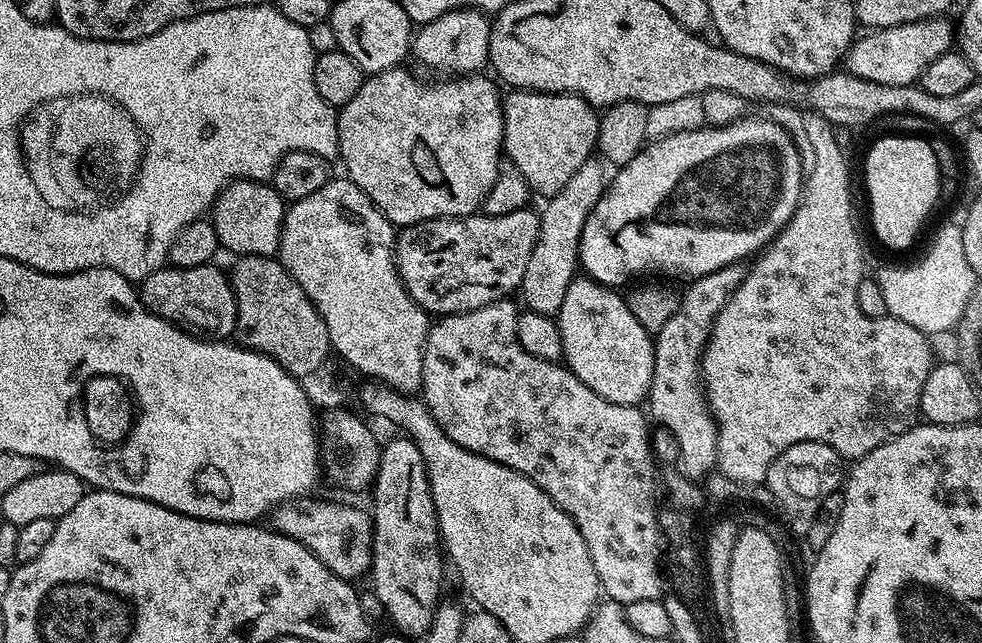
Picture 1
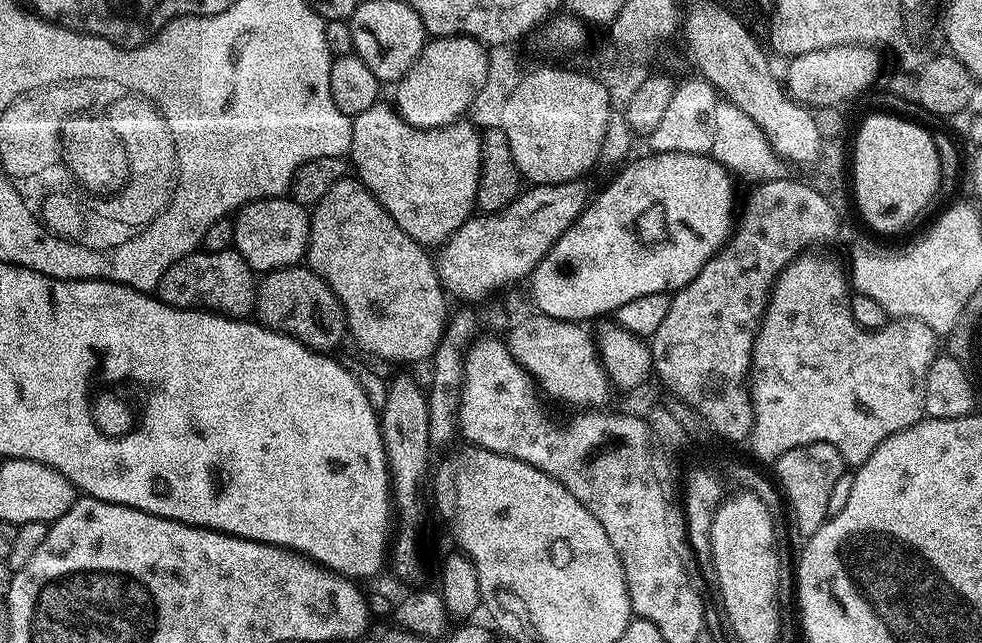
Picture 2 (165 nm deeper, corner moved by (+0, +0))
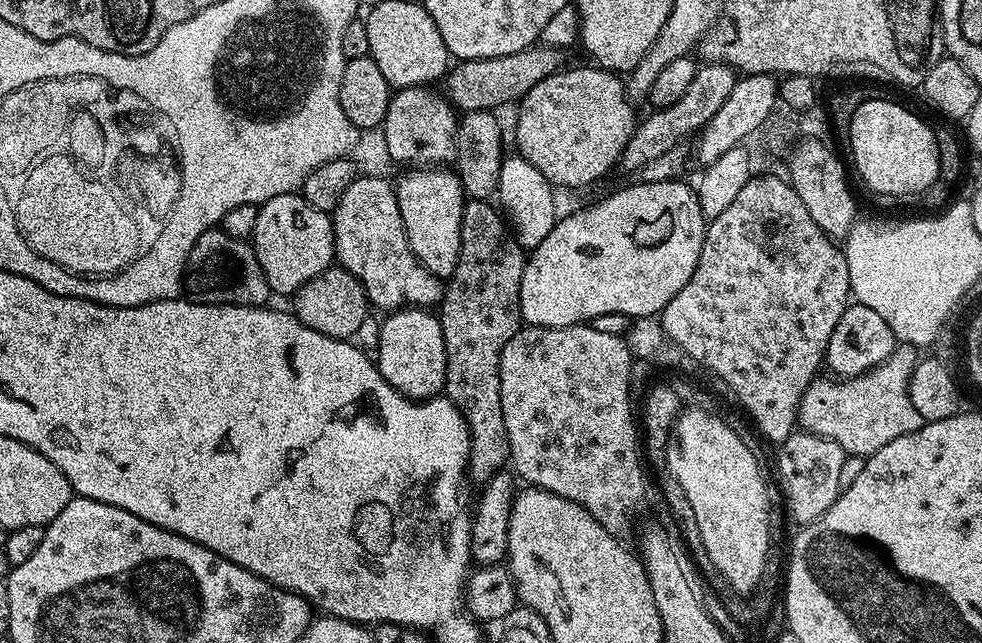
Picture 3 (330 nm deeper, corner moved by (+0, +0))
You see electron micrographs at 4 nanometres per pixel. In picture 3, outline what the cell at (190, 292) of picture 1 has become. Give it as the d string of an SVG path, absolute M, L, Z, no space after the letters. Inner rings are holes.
M219 226L206 230L206 234L194 242L194 250L190 250L188 265L184 268L182 288L187 299L195 300L197 304L263 308L270 299L266 274L262 274L262 266L258 266L258 258L251 243L230 238L230 234L226 234Z

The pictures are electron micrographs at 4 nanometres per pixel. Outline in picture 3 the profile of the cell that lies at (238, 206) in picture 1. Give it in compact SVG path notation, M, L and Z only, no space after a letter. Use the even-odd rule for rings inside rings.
M294 192L278 194L259 205L250 243L262 274L266 274L269 293L277 292L285 298L295 294L310 278L318 278L318 274L333 267L336 260L331 215L310 206L303 195Z

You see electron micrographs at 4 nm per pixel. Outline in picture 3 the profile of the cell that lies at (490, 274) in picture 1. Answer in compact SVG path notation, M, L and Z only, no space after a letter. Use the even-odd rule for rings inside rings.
M704 62L697 67L694 74L694 82L686 86L686 94L674 102L674 106L669 108L658 108L649 111L649 116L639 121L635 134L626 144L626 150L620 155L618 165L619 171L636 174L640 168L654 162L656 158L662 157L667 151L681 147L688 135L699 133L718 110L722 110L722 102L730 98L730 90L734 90L738 79L736 69L728 64L717 64L715 62Z

